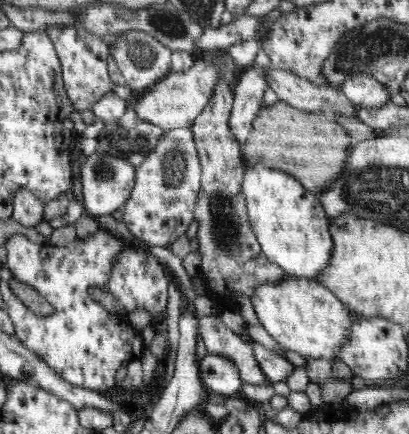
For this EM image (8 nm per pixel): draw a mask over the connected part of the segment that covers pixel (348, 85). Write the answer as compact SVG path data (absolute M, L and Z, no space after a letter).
M369 75L350 76L339 85L339 88L349 102L357 107L378 109L389 102L389 92L385 85Z

